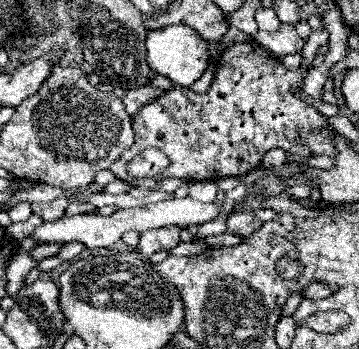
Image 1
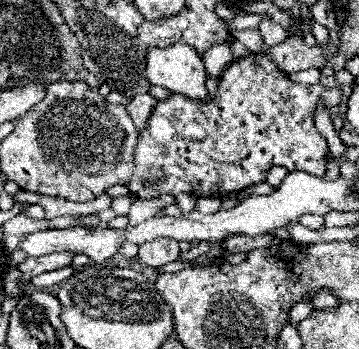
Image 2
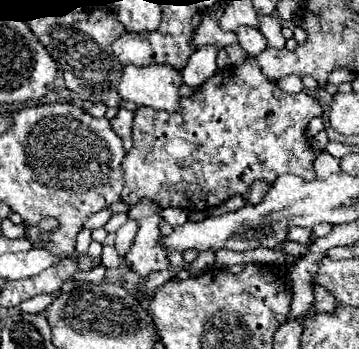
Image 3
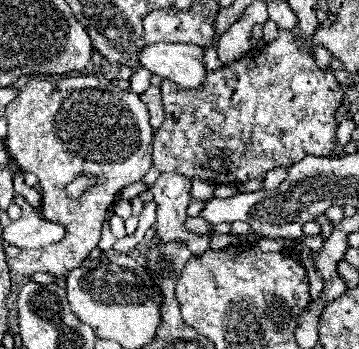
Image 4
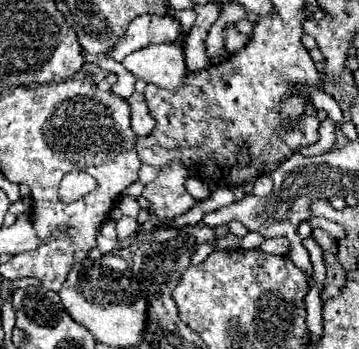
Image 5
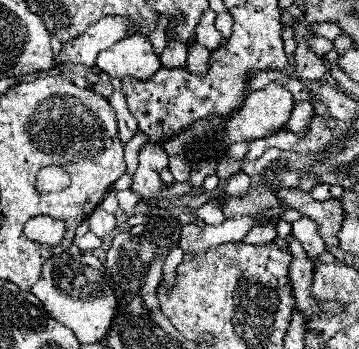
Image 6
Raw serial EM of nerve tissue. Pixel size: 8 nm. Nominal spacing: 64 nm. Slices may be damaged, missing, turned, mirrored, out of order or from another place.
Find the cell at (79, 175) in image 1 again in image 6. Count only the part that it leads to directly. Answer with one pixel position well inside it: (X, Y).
(47, 122)

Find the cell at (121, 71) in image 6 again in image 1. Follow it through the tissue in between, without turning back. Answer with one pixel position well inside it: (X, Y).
(179, 53)

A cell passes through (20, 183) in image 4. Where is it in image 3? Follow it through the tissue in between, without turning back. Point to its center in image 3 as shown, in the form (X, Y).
(13, 232)

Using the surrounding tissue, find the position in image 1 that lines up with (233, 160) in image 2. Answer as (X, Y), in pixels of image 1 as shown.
(229, 143)

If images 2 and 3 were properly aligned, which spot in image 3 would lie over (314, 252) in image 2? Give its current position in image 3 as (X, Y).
(304, 262)

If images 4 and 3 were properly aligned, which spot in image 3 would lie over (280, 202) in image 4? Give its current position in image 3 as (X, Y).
(256, 221)

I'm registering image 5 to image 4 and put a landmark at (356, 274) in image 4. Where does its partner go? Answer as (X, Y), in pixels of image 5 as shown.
(351, 274)

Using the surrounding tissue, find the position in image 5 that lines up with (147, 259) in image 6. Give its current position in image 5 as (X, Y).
(168, 264)

